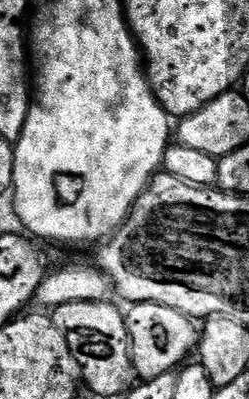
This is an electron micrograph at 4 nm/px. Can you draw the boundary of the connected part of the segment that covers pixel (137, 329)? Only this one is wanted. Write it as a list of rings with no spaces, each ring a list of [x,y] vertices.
[[[134,304],[128,309],[127,323],[129,326],[129,349],[133,355],[133,370],[141,380],[159,378],[159,374],[167,374],[180,369],[194,355],[199,344],[199,328],[190,317],[184,316],[179,310],[171,310],[171,306],[162,304]]]

